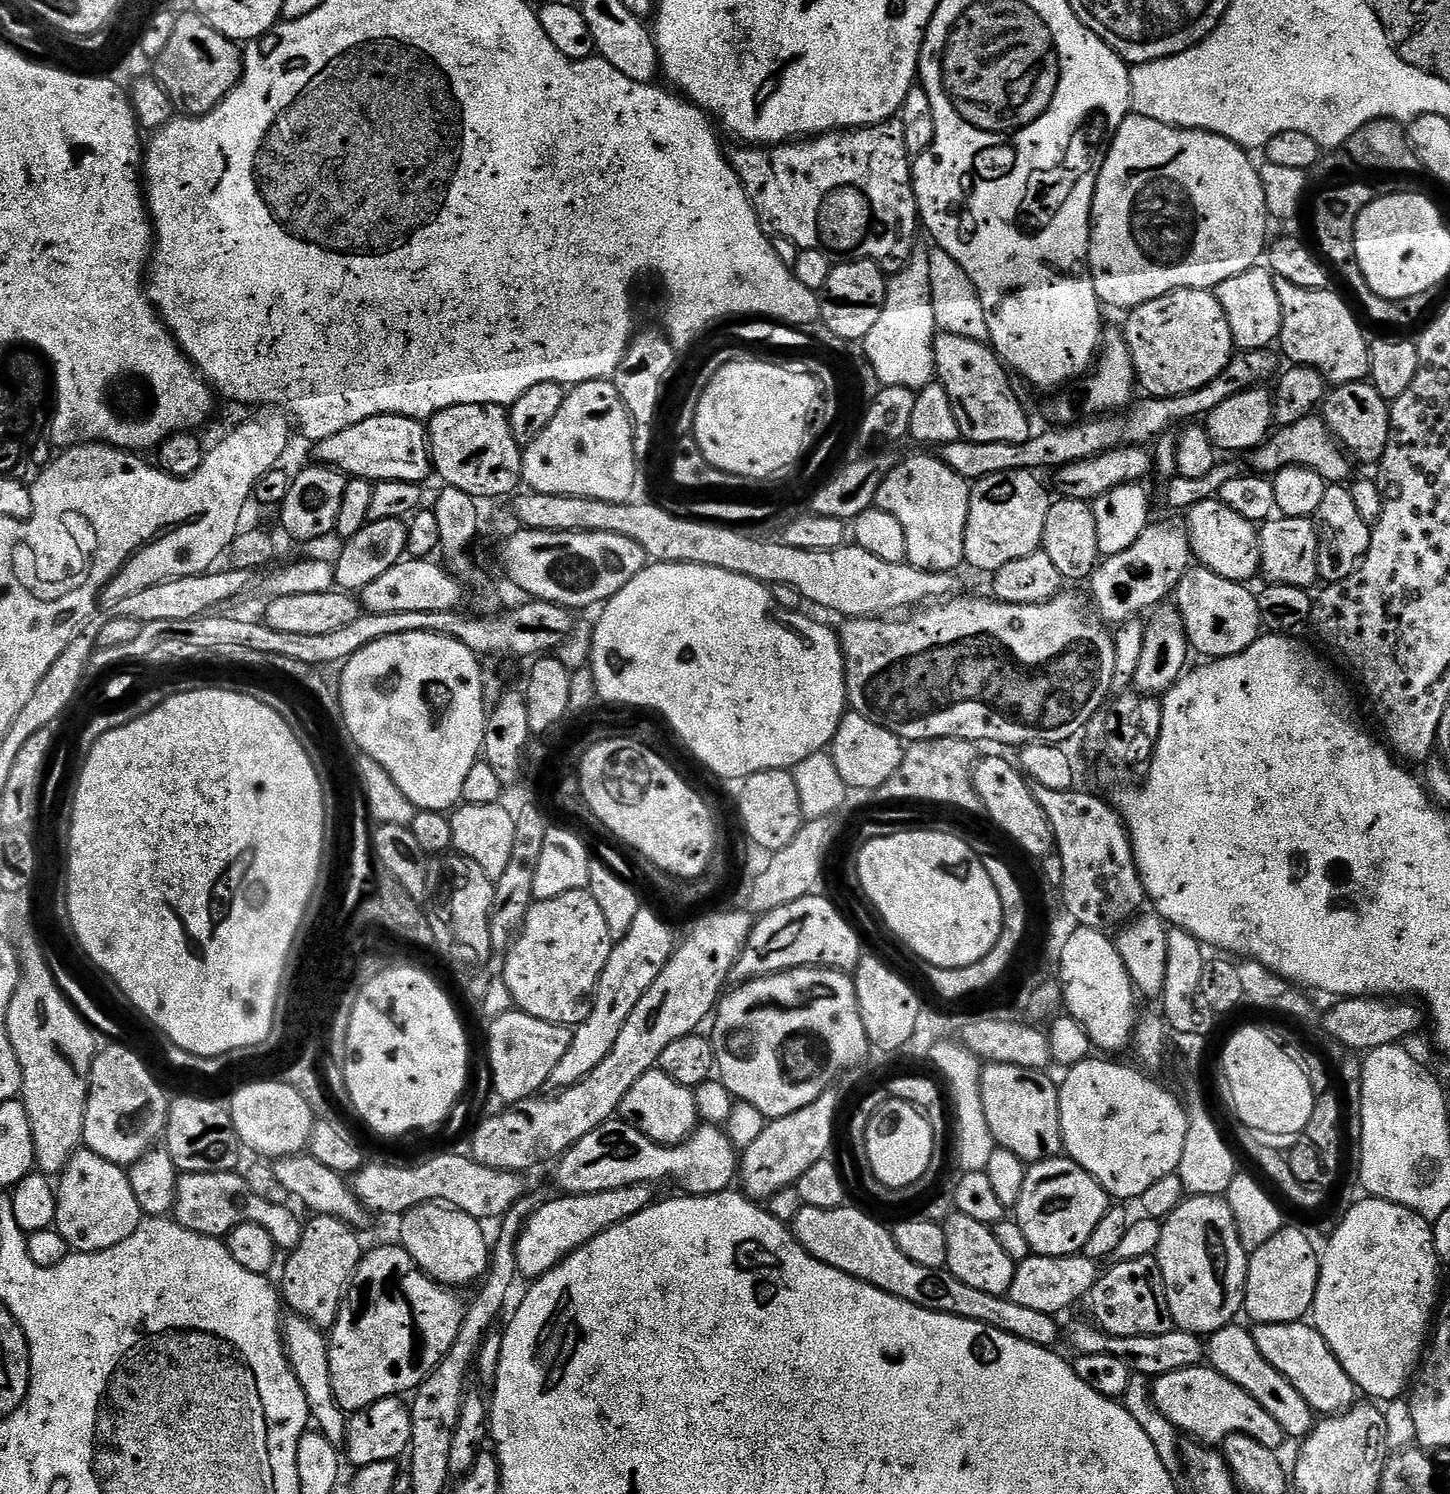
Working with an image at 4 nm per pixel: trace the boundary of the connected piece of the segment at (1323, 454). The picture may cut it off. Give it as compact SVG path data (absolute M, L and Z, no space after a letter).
M1316 414L1302 418L1302 422L1294 422L1285 428L1277 427L1268 439L1251 453L1250 459L1256 467L1253 469L1260 474L1275 474L1284 468L1295 466L1314 470L1323 480L1333 484L1344 484L1353 475L1353 465L1349 457L1337 444L1335 436L1324 425L1323 419Z

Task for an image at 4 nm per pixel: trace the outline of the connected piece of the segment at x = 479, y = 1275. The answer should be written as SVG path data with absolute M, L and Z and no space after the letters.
M433 1202L414 1206L404 1213L399 1224L399 1243L430 1279L453 1290L460 1290L463 1284L475 1280L483 1281L489 1269L490 1240L484 1237L485 1225L481 1221L447 1204Z

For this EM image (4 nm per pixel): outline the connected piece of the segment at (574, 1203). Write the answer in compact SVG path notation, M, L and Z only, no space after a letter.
M635 1184L629 1188L615 1188L585 1196L557 1195L526 1221L517 1240L517 1273L521 1277L539 1278L551 1268L557 1268L571 1252L586 1246L606 1229L629 1220L634 1214L646 1210L657 1199L657 1189L650 1184Z

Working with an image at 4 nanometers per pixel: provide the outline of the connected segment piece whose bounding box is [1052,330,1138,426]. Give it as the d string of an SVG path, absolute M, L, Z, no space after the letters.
M1105 331L1102 347L1098 353L1098 359L1094 365L1094 371L1091 374L1083 377L1083 379L1079 381L1078 387L1080 387L1080 389L1078 389L1077 392L1065 391L1063 394L1060 394L1065 394L1065 396L1060 396L1053 402L1052 416L1054 419L1056 419L1055 423L1057 425L1067 426L1077 423L1077 421L1079 421L1081 418L1092 418L1105 414L1115 414L1121 410L1127 409L1128 405L1133 403L1134 395L1132 396L1132 391L1137 391L1138 381L1136 378L1136 371L1132 365L1132 359L1130 358L1128 344L1124 340L1123 331Z

